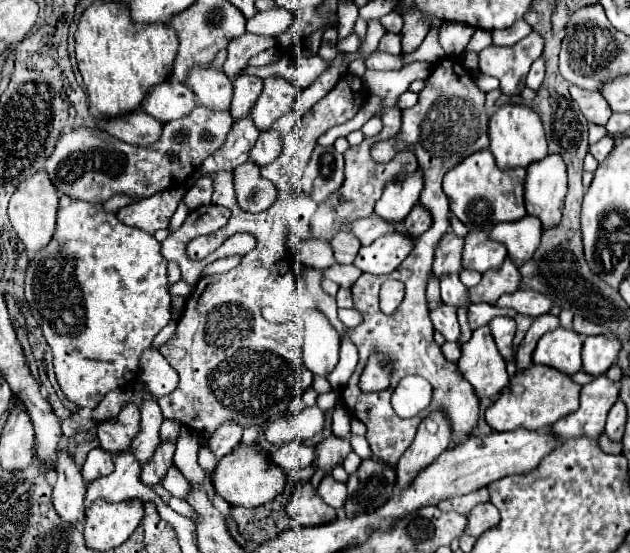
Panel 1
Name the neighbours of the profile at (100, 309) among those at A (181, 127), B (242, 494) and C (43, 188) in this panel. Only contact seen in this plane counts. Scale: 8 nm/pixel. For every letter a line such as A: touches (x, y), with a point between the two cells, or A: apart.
A: touches (87, 202)
B: apart
C: touches (51, 237)

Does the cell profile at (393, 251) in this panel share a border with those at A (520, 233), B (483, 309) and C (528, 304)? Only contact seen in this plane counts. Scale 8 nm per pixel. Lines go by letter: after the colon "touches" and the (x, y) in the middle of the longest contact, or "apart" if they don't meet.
A: apart
B: apart
C: apart

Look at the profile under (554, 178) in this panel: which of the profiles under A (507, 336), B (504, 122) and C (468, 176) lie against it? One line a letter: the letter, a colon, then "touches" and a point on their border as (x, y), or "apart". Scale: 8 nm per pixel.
A: apart
B: touches (536, 160)
C: touches (524, 191)

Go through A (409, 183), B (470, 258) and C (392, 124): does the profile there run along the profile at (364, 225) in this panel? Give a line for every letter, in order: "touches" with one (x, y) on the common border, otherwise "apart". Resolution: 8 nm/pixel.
A: touches (386, 218)
B: apart
C: touches (360, 218)

